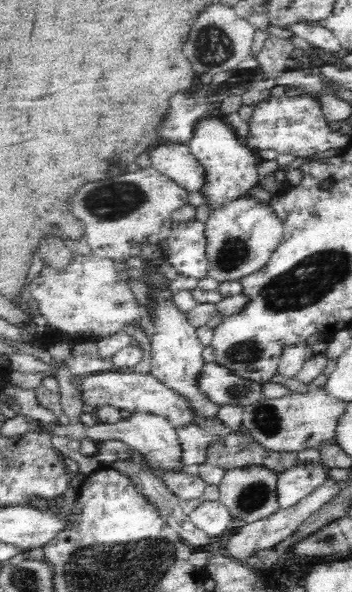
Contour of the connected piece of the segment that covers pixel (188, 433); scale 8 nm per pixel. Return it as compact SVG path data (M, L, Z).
M207 418L202 423L176 429L182 446L182 461L185 465L205 463L207 448L230 435L232 430L222 420Z

